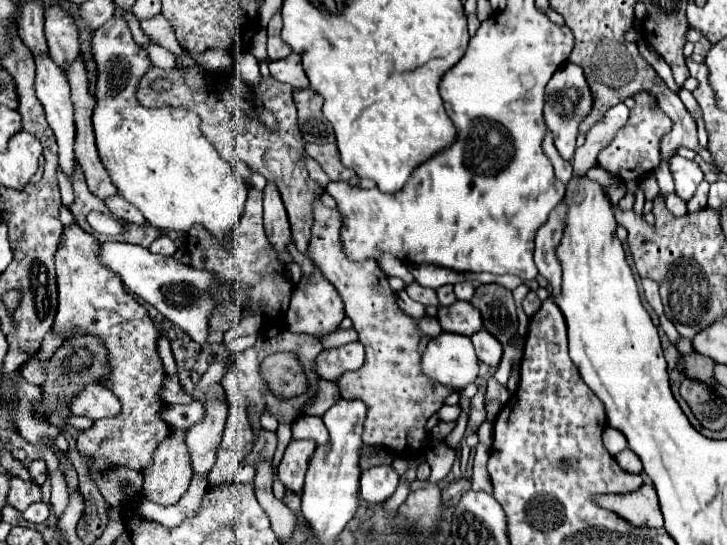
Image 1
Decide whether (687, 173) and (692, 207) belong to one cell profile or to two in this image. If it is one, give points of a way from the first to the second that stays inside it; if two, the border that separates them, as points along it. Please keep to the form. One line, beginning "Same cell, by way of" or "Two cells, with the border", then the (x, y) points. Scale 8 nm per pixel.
Two cells, with the border (687, 202), (689, 202), (689, 199), (691, 199), (691, 197), (693, 197), (693, 195), (696, 193), (697, 187), (701, 184), (701, 181), (704, 180)

